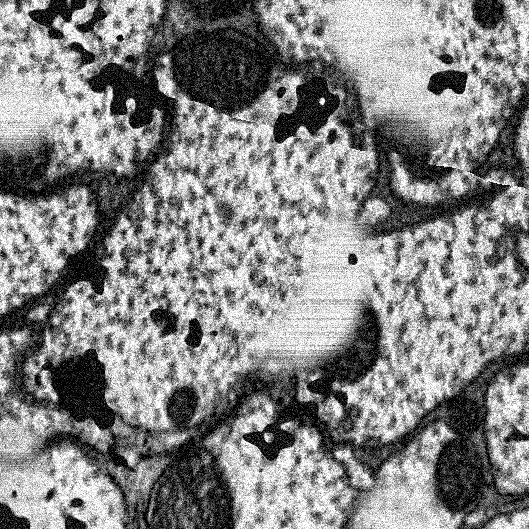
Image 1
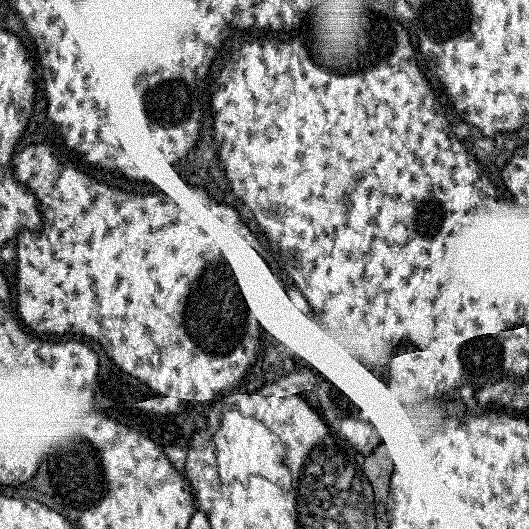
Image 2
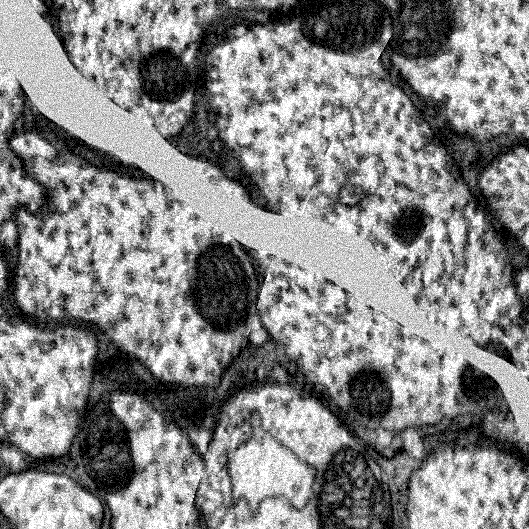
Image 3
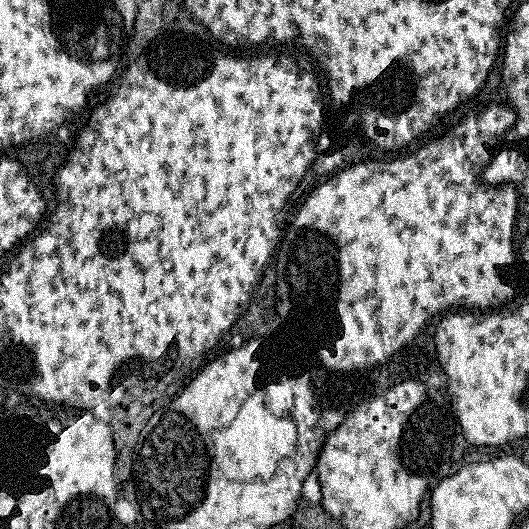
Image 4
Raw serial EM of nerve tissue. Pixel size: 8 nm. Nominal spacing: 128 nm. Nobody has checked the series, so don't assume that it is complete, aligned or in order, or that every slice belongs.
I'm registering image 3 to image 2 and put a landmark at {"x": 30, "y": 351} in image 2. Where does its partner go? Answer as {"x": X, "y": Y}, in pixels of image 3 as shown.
{"x": 18, "y": 344}

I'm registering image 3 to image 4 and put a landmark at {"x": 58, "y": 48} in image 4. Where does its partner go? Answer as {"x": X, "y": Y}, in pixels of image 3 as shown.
{"x": 459, "y": 42}

